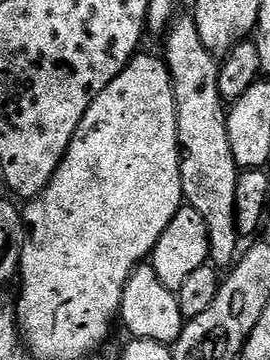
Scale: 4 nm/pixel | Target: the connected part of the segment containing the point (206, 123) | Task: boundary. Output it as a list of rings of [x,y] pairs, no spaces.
[[[176,16],[167,26],[167,42],[161,50],[171,73],[175,96],[183,200],[197,211],[197,215],[201,215],[201,219],[205,219],[205,227],[209,231],[210,260],[216,266],[227,267],[240,252],[241,238],[235,229],[235,192],[241,170],[233,159],[233,149],[229,147],[227,109],[219,91],[220,62],[205,51],[205,43],[201,43],[201,37],[197,35],[194,16],[183,16]]]

